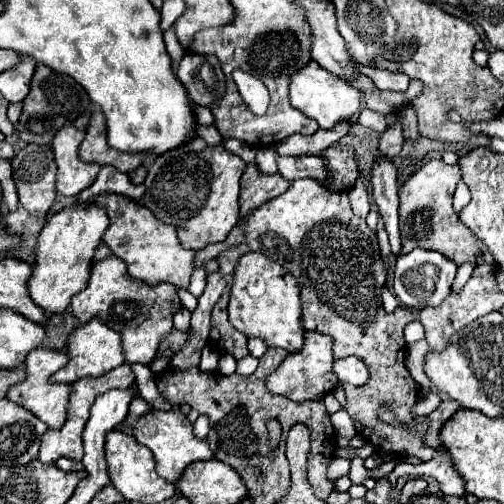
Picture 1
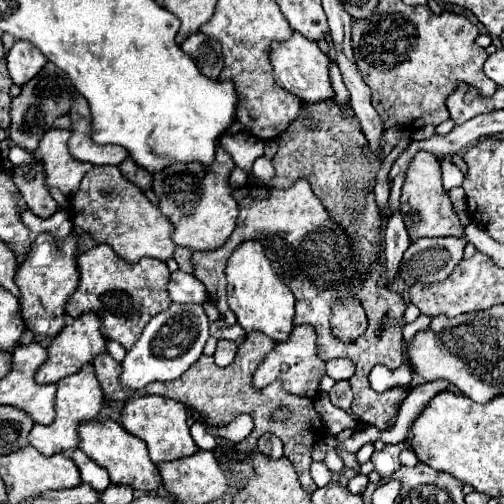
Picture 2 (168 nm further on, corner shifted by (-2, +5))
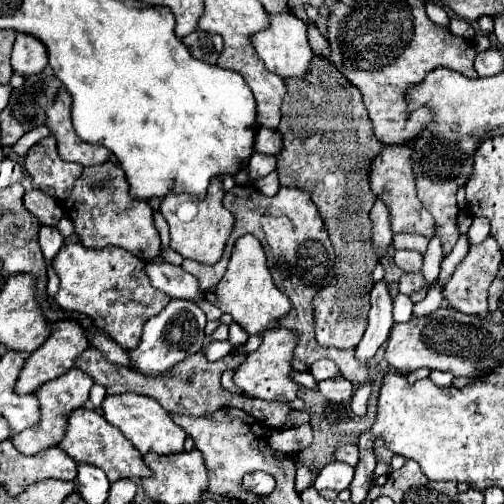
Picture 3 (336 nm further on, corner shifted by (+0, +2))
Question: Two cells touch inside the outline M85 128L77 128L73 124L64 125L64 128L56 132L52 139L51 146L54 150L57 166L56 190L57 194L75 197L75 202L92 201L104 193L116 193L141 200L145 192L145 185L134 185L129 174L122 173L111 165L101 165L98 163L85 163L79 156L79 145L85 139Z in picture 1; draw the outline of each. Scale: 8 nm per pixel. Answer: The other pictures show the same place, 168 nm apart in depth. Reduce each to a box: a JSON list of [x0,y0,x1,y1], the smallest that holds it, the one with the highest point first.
[[51,124,100,198],[75,165,145,202]]

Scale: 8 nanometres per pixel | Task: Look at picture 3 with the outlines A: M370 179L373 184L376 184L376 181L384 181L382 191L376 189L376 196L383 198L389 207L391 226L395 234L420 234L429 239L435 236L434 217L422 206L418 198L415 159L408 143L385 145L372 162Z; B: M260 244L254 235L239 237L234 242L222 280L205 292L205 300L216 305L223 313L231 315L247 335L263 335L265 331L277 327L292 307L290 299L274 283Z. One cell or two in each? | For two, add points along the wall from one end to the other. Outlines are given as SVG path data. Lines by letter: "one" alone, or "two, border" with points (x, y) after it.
A: one
B: one

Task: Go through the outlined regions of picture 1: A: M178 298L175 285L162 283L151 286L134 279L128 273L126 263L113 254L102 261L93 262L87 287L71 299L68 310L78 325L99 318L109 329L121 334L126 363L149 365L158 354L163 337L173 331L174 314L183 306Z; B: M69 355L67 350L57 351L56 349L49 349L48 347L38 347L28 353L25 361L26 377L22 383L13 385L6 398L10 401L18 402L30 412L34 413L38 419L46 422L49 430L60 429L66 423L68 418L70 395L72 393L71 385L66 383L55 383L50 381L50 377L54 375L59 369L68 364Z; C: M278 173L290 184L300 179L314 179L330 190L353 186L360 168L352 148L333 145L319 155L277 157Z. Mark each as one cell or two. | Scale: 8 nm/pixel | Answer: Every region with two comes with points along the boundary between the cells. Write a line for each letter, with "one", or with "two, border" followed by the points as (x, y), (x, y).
A: one
B: one
C: two, border (321, 154), (331, 178), (326, 187)

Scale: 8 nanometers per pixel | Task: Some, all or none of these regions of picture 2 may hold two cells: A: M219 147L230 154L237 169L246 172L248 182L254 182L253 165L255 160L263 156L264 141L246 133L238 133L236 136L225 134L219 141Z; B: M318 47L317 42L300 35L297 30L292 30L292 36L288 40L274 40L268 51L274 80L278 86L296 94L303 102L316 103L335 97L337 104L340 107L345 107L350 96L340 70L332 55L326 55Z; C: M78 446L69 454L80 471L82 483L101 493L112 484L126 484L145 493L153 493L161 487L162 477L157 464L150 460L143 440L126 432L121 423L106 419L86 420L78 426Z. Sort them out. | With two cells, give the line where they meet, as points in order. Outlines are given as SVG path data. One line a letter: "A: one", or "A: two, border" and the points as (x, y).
A: one
B: two, border (330, 56), (328, 58), (327, 73), (335, 96)
C: two, border (76, 447), (102, 466), (111, 482)

